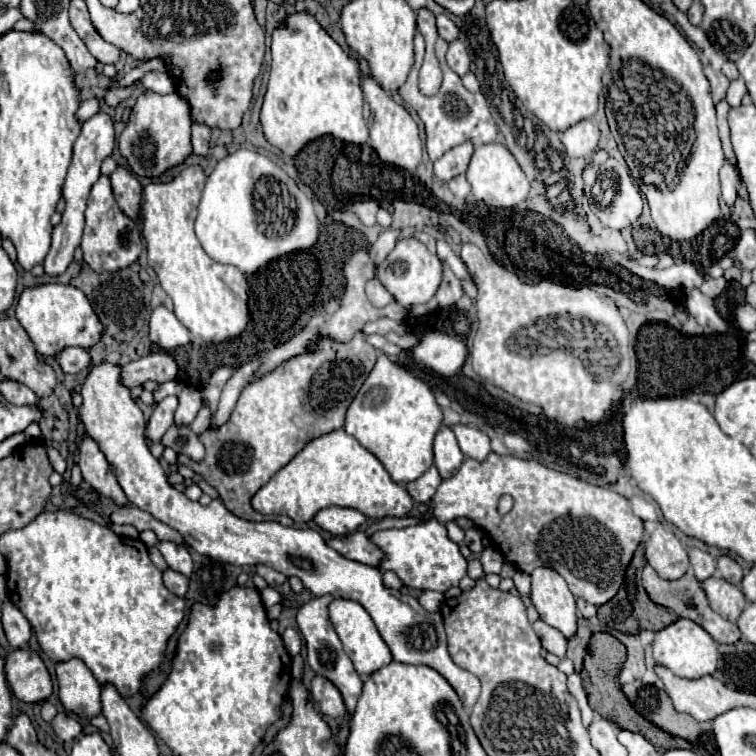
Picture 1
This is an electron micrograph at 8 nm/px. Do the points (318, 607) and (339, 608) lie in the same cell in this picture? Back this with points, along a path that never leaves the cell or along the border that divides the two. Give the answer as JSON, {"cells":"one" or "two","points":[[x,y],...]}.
{"cells":"two","points":[[333,598],[333,601],[328,605],[330,621],[340,641],[342,641],[344,651],[352,660],[356,673],[363,680]]}

